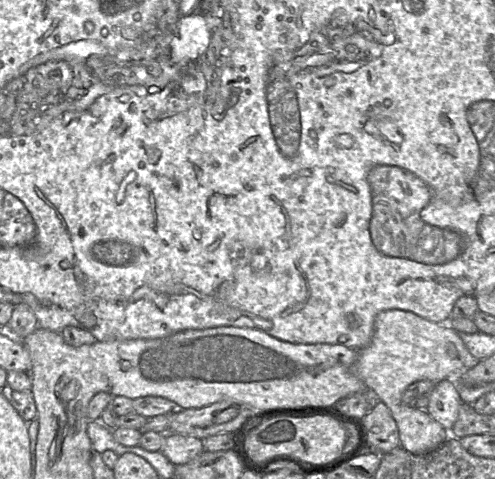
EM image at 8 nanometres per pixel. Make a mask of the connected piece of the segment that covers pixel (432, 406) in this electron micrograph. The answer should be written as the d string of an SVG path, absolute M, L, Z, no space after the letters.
M445 379L435 384L429 393L427 412L447 430L455 424L462 403L455 379Z

